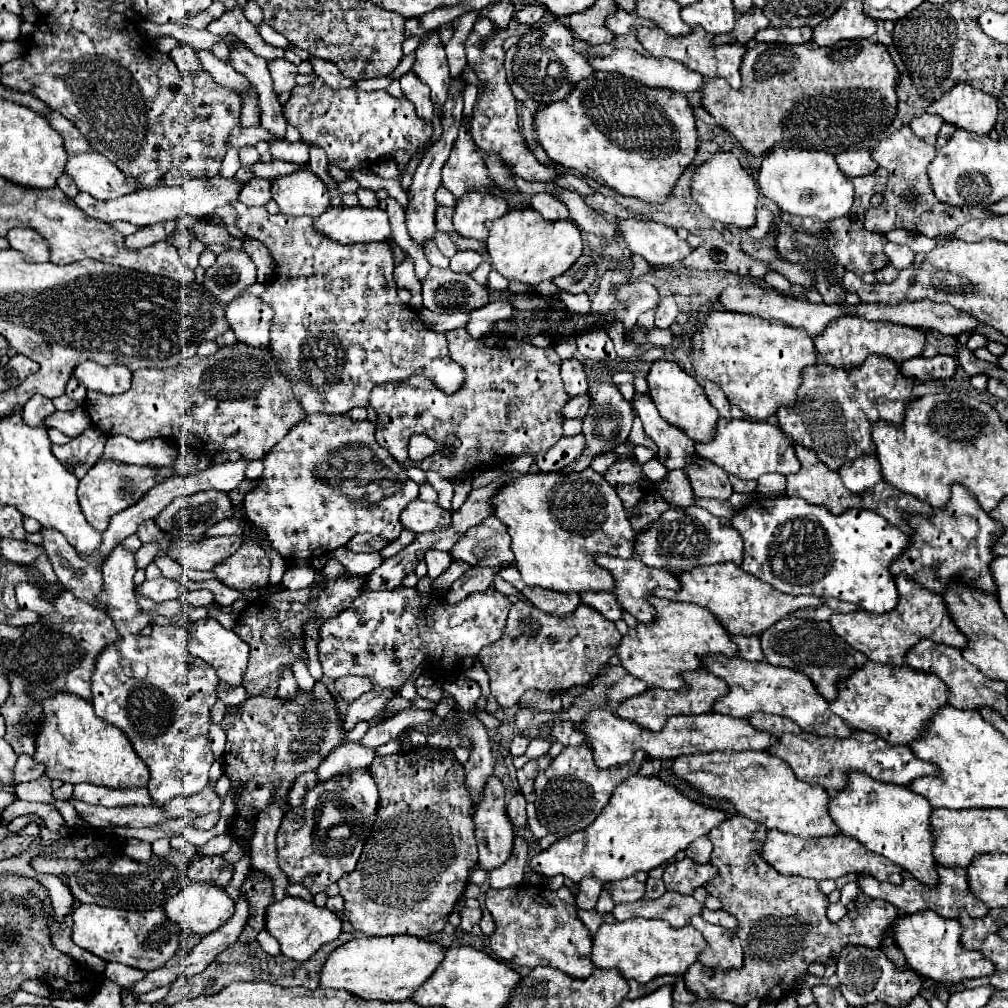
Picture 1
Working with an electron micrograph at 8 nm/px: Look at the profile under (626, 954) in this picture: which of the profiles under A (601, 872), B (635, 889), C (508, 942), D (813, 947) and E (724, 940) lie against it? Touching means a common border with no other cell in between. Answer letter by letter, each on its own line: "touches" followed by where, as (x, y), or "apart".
A: apart
B: apart
C: touches (591, 952)
D: touches (688, 967)
E: touches (704, 939)

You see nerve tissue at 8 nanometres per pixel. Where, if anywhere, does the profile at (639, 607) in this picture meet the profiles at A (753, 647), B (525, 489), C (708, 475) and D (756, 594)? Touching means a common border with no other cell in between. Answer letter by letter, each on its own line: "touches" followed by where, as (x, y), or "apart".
A: apart
B: touches (608, 569)
C: apart
D: touches (669, 588)

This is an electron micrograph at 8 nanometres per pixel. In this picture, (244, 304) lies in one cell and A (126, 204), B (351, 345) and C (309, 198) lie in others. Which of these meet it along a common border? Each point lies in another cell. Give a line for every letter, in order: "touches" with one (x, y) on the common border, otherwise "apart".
A: apart
B: touches (271, 319)
C: apart

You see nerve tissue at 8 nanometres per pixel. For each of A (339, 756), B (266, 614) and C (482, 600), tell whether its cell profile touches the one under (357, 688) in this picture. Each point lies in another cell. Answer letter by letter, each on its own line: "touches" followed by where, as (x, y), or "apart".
A: apart
B: apart
C: touches (357, 676)

